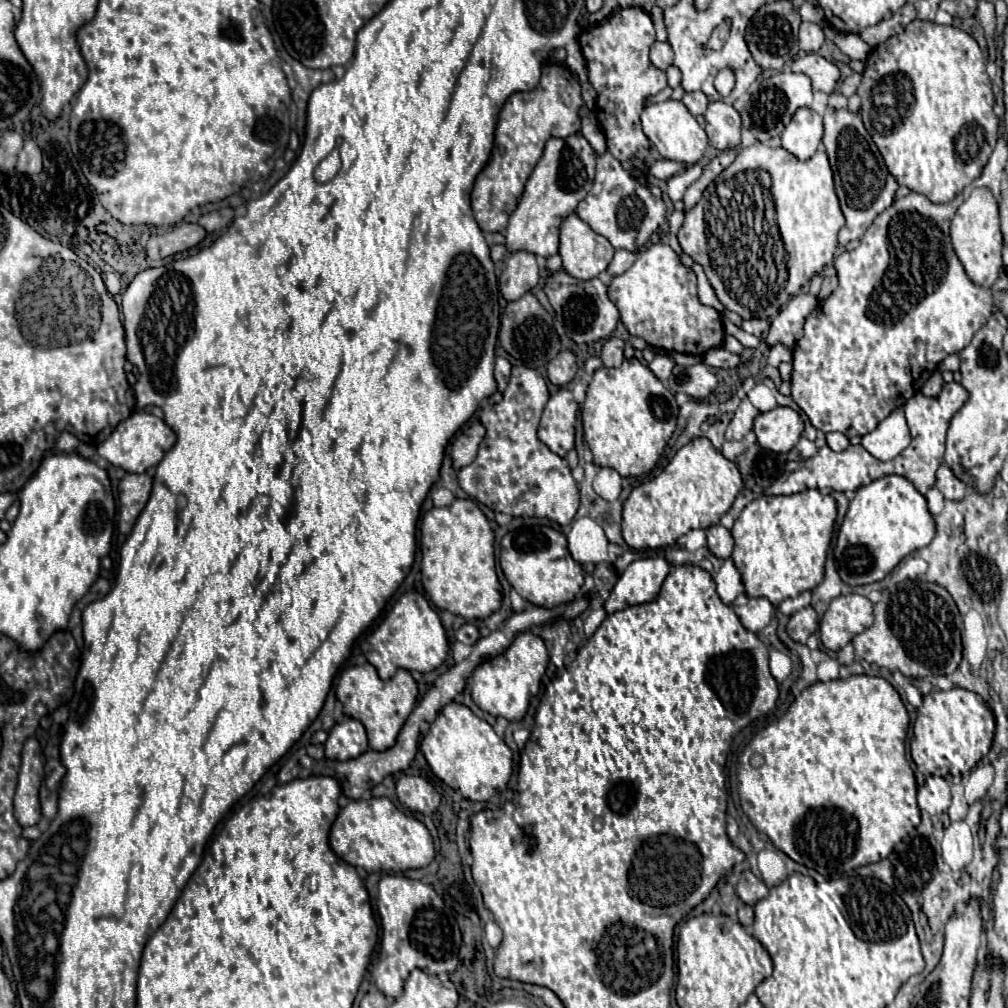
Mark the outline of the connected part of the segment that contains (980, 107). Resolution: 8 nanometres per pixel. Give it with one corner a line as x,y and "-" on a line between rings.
915,19
903,33
875,47
865,61
863,83
857,95
863,101
859,111
863,123
883,155
889,173
899,185
925,195
933,203
947,203
971,185
987,165
999,137
999,117
993,113
995,99
985,73
985,57
977,41
953,25

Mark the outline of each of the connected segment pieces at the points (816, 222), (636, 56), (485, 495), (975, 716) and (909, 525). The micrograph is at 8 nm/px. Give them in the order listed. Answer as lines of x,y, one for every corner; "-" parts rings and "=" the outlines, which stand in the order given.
757,141
755,145
739,151
737,163
731,163
729,171
765,171
765,175
769,175
769,195
773,195
775,211
773,219
777,219
785,251
789,253
789,283
785,283
783,289
787,293
785,297
795,295
803,285
811,281
813,275
821,273
825,265
833,263
837,251
837,233
845,225
825,149
821,147
811,159
799,161
783,147
771,149
=
625,7
617,11
617,15
611,15
605,23
591,25
579,35
587,75
597,91
595,115
605,133
607,151
619,161
649,157
649,139
641,129
639,113
647,97
657,95
663,87
667,87
665,71
657,71
657,67
653,67
649,61
649,47
653,41
653,21
641,7
=
513,367
503,401
479,411
479,419
485,425
487,435
475,461
459,469
457,481
469,497
477,499
493,511
513,517
543,517
559,525
569,525
579,507
575,479
571,475
569,463
549,451
549,447
537,439
537,427
547,399
547,381
541,373
529,367
=
955,687
951,691
933,689
929,695
923,697
923,705
917,709
917,719
913,725
913,739
911,739
911,757
919,771
929,775
945,777
947,765
957,767
961,775
969,773
979,759
989,753
991,741
995,733
995,717
989,705
977,695
967,689
=
885,475
881,479
875,479
869,485
863,485
857,489
855,499
849,505
849,511
845,515
845,521
839,529
837,535
837,545
835,545
835,565
837,573
841,579
855,587
855,585
865,585
865,583
875,583
881,581
891,569
909,553
927,547
935,537
935,519
927,509
927,499
901,475

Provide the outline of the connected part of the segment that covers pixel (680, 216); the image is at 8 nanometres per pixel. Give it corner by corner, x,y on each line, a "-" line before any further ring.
674,210
669,217
669,245
671,248
680,256
683,252
680,245
678,244
677,233
679,231
679,227
682,226
685,219
685,213
682,211

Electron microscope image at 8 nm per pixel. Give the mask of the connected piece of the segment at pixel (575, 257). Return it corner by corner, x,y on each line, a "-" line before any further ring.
575,213
569,215
561,225
559,255
563,259
563,271
575,279
593,279
607,269
615,249
611,243
597,235
585,221

